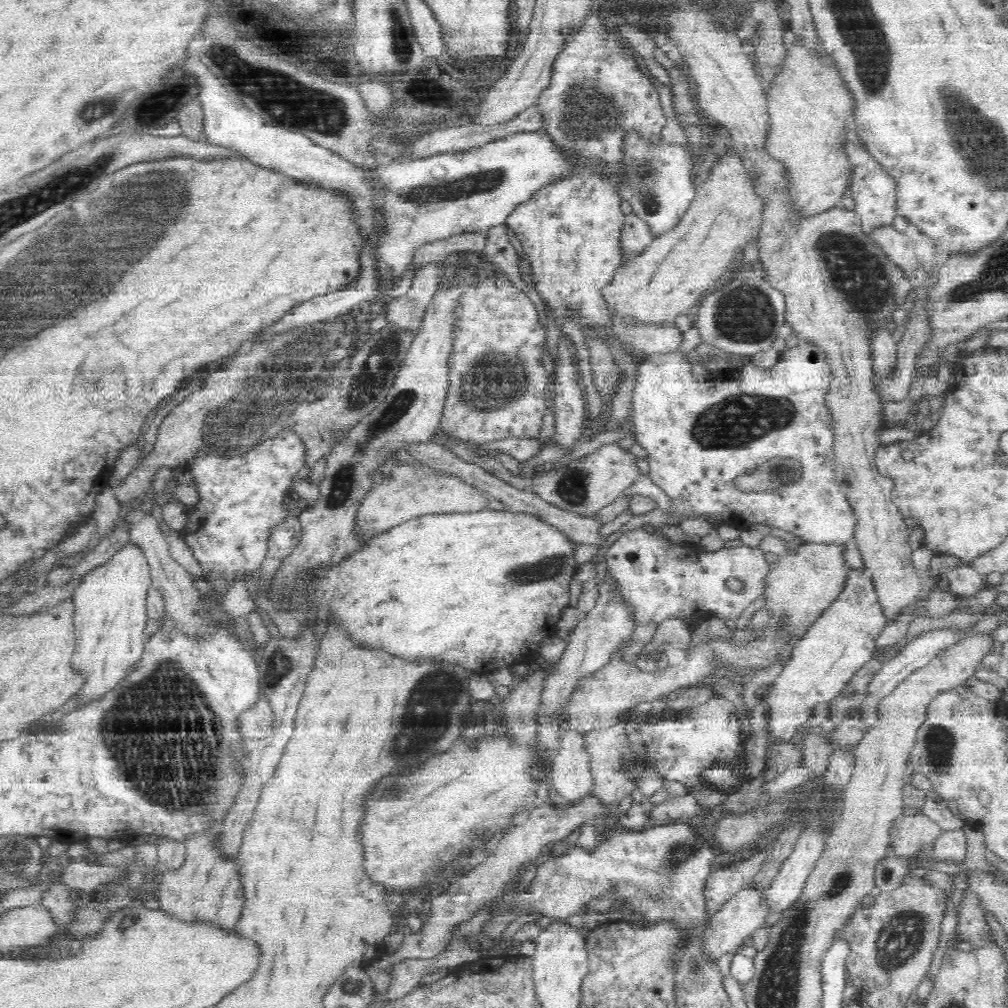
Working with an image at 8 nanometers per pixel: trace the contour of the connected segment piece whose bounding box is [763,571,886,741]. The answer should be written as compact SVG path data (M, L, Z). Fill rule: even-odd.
M852 571L844 592L796 644L792 660L773 683L775 692L763 695L770 708L767 741L771 738L788 741L807 725L811 715L808 710L838 698L854 674L873 660L877 650L873 638L885 626L871 580L863 573Z

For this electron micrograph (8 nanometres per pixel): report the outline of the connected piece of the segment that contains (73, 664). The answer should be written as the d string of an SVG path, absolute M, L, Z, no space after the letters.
M132 539L123 541L106 562L89 568L76 580L69 598L74 608L76 637L68 666L84 682L73 695L74 706L80 708L100 701L138 670L146 642L145 600L152 583L146 553Z

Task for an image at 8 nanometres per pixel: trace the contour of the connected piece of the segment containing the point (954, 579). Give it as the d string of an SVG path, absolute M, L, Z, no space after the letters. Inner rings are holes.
M966 562L958 564L956 568L946 572L949 592L956 597L966 597L967 599L978 596L986 588L985 577L978 574Z

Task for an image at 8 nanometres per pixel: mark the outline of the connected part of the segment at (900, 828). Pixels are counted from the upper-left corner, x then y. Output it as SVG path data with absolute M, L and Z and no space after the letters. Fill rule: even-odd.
M920 812L913 815L904 815L892 820L892 824L888 828L888 838L889 838L889 849L890 854L896 855L907 855L913 853L914 851L918 851L920 847L926 847L928 849L928 858L929 858L929 850L932 848L932 844L934 844L934 840L936 840L942 833L942 830L938 824L935 824L928 816L921 814Z

